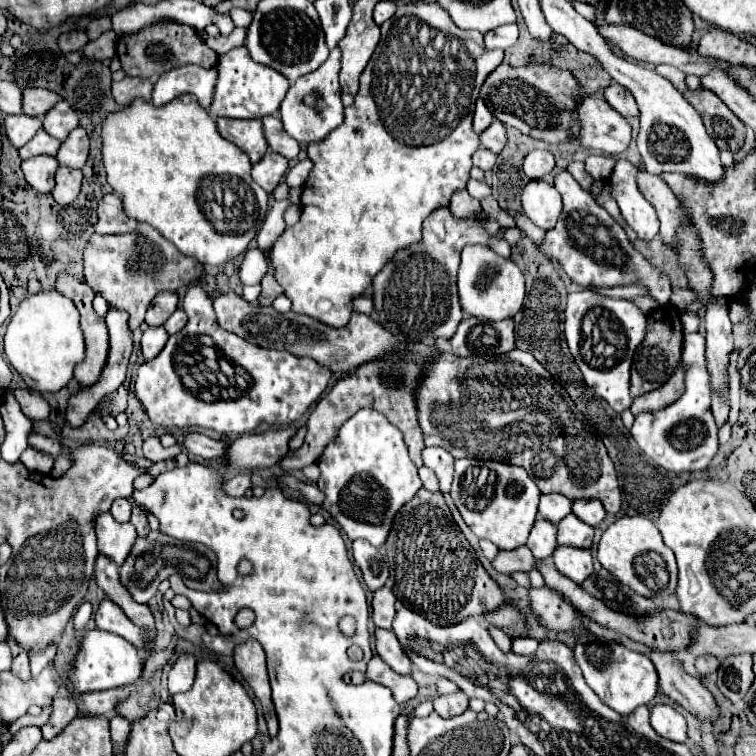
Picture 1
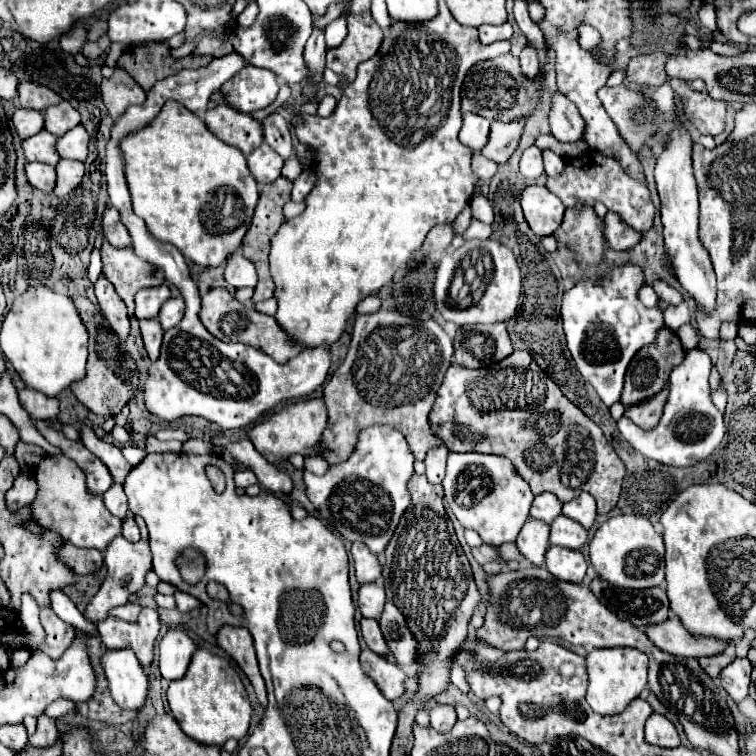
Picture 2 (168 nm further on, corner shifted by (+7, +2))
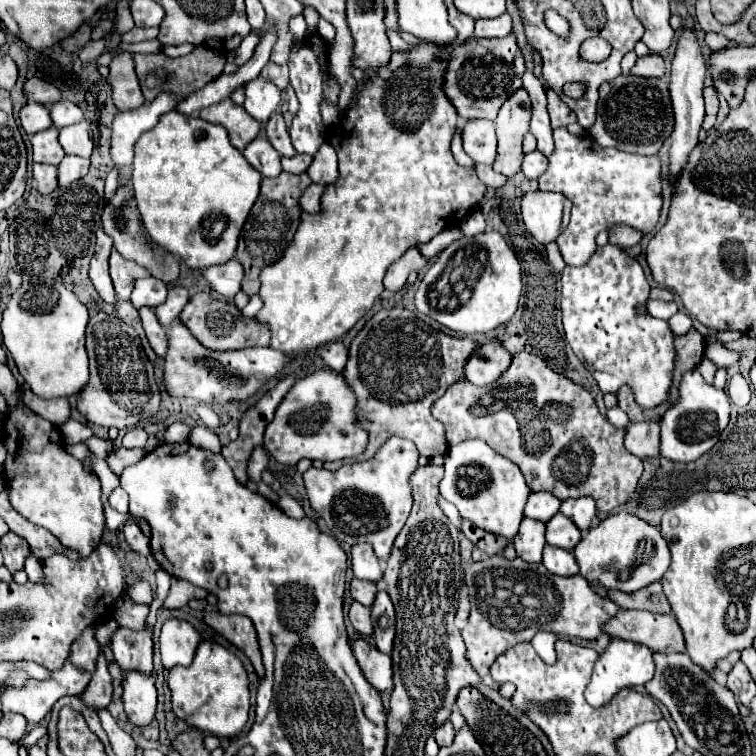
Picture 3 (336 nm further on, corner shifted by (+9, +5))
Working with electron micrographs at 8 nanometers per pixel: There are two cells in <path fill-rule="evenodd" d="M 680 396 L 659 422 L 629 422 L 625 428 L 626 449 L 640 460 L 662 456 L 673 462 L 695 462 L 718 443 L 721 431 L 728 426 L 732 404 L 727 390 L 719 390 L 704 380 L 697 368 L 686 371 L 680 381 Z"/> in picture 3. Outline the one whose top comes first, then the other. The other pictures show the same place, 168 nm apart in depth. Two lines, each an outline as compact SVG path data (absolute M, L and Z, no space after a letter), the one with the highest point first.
M697 368L682 375L678 389L680 396L677 403L659 419L659 456L673 462L695 462L718 443L721 431L728 426L733 406L727 390L715 389L713 384L704 380Z
M655 420L629 422L625 428L626 449L640 460L659 456L660 430Z

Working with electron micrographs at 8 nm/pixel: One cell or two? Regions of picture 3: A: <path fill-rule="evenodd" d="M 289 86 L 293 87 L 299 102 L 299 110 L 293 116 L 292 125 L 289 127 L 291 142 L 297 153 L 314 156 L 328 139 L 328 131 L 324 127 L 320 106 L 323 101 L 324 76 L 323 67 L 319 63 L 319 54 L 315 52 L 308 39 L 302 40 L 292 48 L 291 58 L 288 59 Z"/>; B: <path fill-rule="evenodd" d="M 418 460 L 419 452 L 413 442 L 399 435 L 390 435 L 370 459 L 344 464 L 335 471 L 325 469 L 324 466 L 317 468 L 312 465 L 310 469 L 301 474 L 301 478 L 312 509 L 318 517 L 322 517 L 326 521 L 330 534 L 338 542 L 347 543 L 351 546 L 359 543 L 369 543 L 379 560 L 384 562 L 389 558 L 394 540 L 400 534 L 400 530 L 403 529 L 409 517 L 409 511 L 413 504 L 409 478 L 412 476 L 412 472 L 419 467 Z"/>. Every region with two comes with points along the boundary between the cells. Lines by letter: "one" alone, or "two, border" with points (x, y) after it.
A: one
B: one

